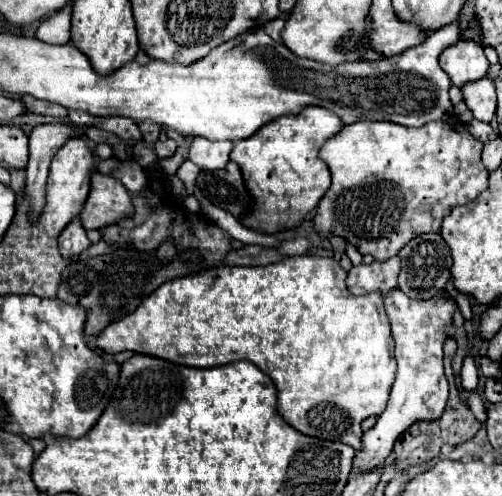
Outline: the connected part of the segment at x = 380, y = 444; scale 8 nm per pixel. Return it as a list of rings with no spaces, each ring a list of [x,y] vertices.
[[[393,288],[385,296],[385,310],[389,314],[395,340],[397,374],[391,386],[387,408],[377,416],[377,424],[363,434],[363,450],[355,454],[353,470],[365,470],[365,466],[377,466],[377,462],[385,462],[395,440],[413,422],[441,416],[449,396],[449,384],[443,372],[443,344],[447,340],[445,328],[453,322],[457,302],[449,294],[439,294],[439,298],[431,300],[413,300],[399,288]]]

